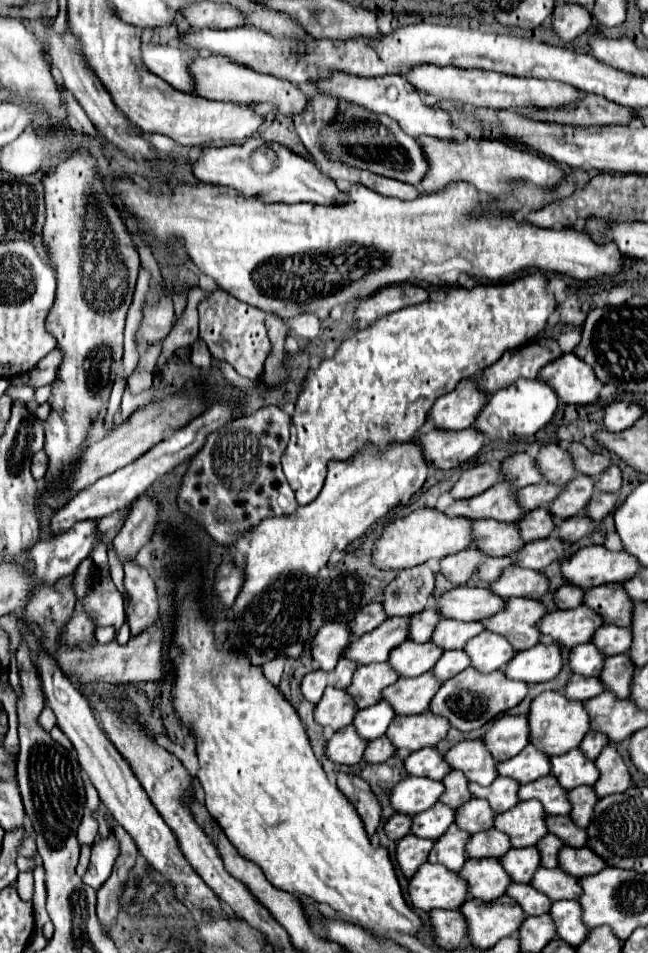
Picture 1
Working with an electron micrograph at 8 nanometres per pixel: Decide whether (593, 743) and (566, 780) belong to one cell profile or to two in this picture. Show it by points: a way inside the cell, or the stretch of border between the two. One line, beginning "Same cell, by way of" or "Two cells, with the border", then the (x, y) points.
Two cells, with the border (579, 748), (580, 750), (582, 750), (582, 752), (584, 752), (584, 754), (586, 754), (588, 758), (591, 758), (595, 761)

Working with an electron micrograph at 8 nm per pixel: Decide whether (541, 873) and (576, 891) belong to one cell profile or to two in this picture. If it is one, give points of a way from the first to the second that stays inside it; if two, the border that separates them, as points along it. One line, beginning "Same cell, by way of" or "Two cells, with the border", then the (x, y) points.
Same cell, by way of (574, 888)

